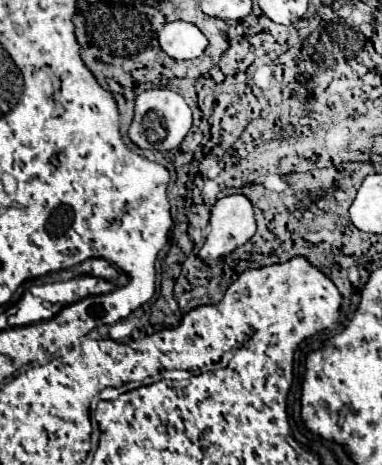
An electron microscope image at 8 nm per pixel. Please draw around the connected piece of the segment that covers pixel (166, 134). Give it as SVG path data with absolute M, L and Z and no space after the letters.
M151 89L143 91L135 99L135 117L129 127L129 137L137 147L171 151L179 147L189 129L191 129L191 109L179 93L171 89Z

